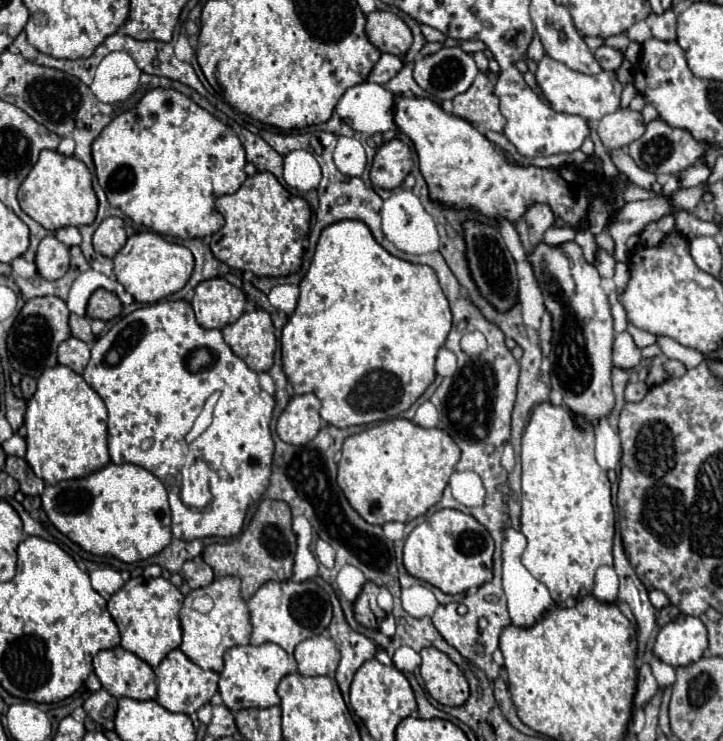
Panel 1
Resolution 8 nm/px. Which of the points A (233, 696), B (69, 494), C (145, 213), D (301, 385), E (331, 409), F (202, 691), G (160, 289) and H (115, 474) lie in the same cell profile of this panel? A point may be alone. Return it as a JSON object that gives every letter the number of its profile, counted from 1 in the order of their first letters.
{"A":1,"B":2,"C":3,"D":4,"E":4,"F":5,"G":6,"H":2}

